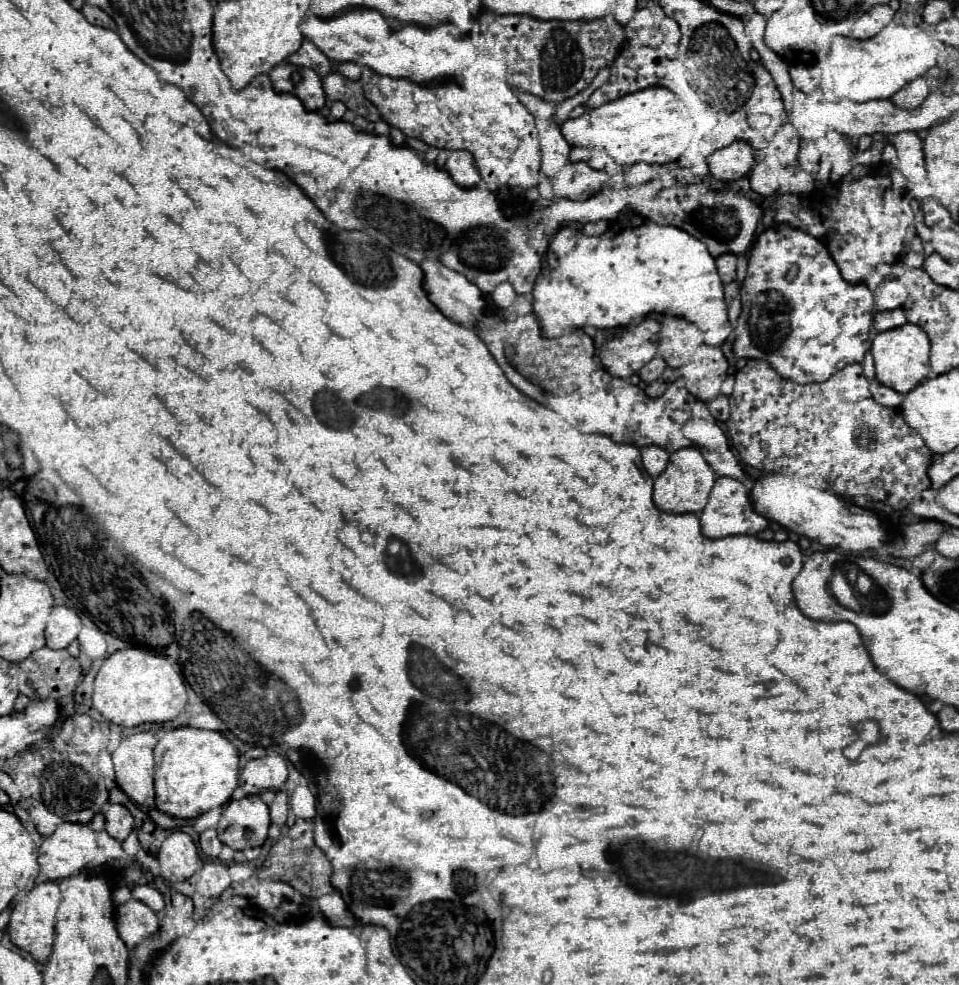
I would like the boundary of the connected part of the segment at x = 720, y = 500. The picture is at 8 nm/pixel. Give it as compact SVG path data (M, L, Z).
M719 477L711 495L709 495L709 503L707 507L699 513L701 525L703 525L703 535L709 539L717 539L717 537L725 537L731 533L747 533L747 535L757 535L765 525L767 525L767 517L759 515L753 511L751 503L749 503L749 491L743 487L741 481L731 479L731 477Z

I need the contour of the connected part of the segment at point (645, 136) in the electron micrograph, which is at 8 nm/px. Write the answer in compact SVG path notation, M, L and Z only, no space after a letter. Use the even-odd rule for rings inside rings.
M649 87L597 109L589 109L577 119L567 119L561 133L571 147L581 145L589 149L605 149L619 165L633 165L639 161L663 165L685 153L687 143L691 141L691 129L693 125L685 105L669 89Z

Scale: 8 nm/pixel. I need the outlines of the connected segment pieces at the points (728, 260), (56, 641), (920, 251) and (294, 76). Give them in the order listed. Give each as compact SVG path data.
M721 255L717 257L717 271L721 275L721 283L729 285L735 281L735 269L737 269L737 257L735 255Z
M63 605L53 607L53 611L47 619L47 631L45 631L47 647L51 647L51 649L69 647L69 643L75 641L79 629L81 629L81 623L71 609L67 609Z
M917 237L911 241L909 245L909 251L903 255L903 263L909 267L909 269L921 269L925 265L925 247L923 247L923 241Z
M283 63L269 73L269 79L275 91L297 95L305 103L307 111L323 109L325 91L323 91L323 79L317 71L311 71L309 67Z

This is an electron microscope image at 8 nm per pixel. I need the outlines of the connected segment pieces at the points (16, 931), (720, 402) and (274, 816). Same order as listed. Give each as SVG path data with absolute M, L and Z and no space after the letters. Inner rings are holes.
M45 881L45 883L37 885L35 889L31 889L29 895L12 909L9 935L19 949L27 951L39 963L47 963L47 959L51 957L51 951L55 947L55 915L57 915L61 901L63 901L63 895L61 895L61 889L57 887L57 883Z
M719 395L719 397L715 397L711 403L709 403L709 409L711 409L711 413L713 413L713 417L717 419L717 421L729 421L729 417L731 417L731 401L727 399L727 397L723 397L723 395Z
M277 791L277 799L271 803L269 809L271 809L271 821L281 827L287 821L287 815L289 815L289 805L287 805L285 791Z

